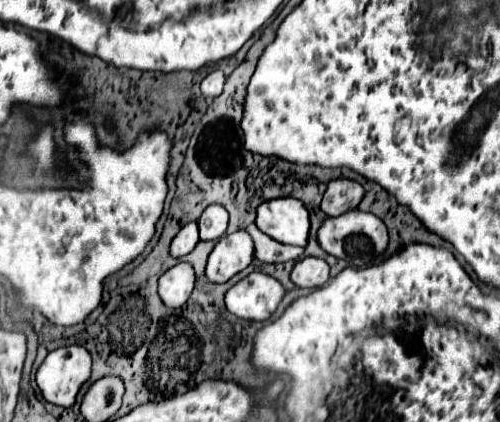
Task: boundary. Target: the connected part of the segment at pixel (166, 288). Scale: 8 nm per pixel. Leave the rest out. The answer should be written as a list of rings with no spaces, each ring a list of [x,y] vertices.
[[[178,263],[160,277],[158,295],[170,309],[180,309],[194,289],[194,269],[188,263]]]

